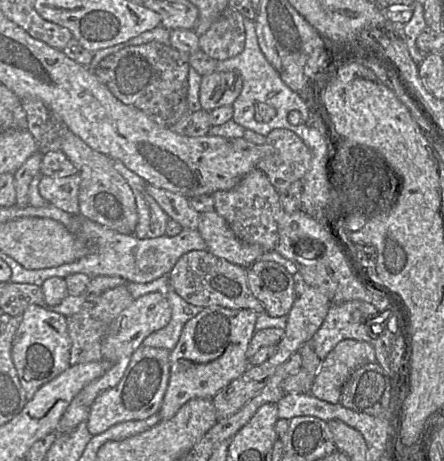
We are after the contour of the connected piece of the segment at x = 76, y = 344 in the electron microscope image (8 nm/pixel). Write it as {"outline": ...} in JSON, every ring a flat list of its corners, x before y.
{"outline":[[125,285,106,290,98,295,91,308,66,317,67,329,71,339,70,365,102,360,101,343,110,324,134,301]]}

